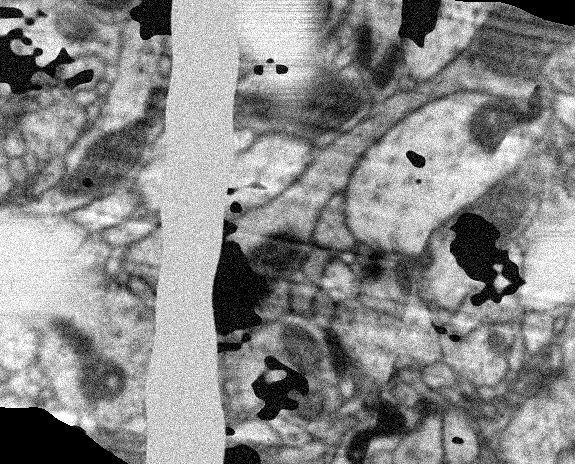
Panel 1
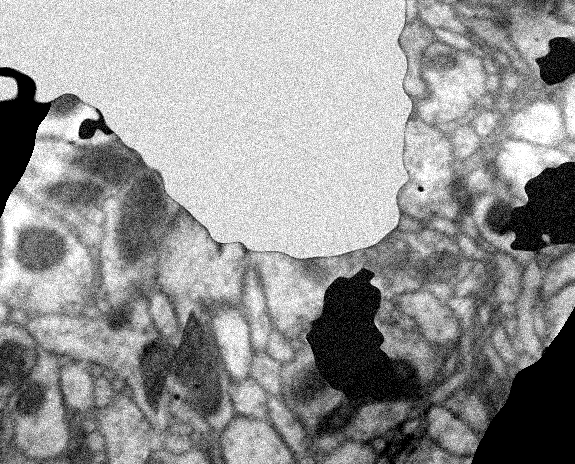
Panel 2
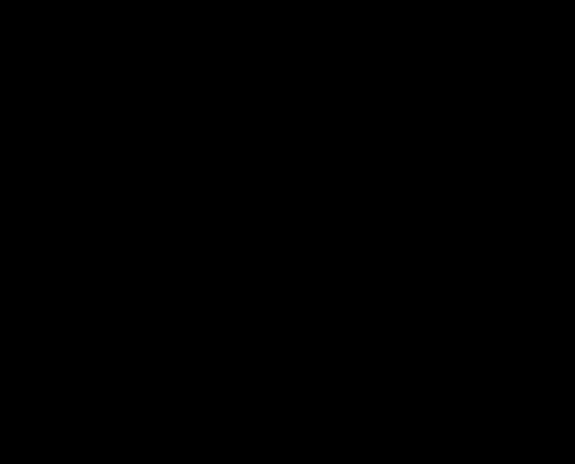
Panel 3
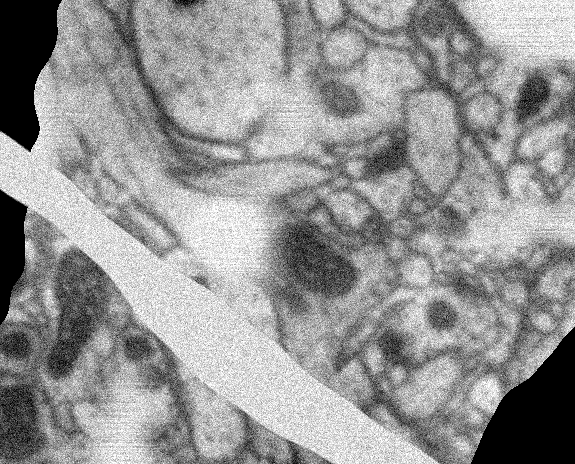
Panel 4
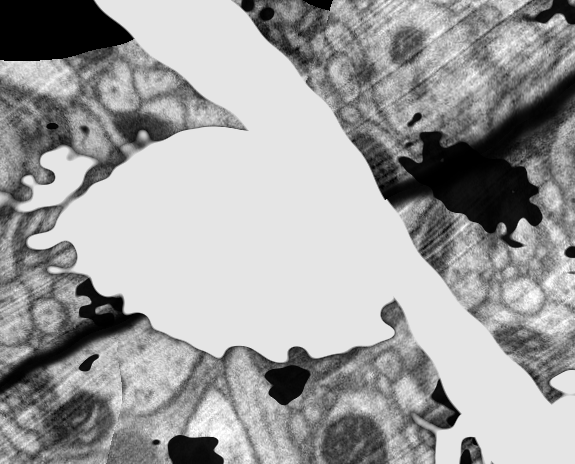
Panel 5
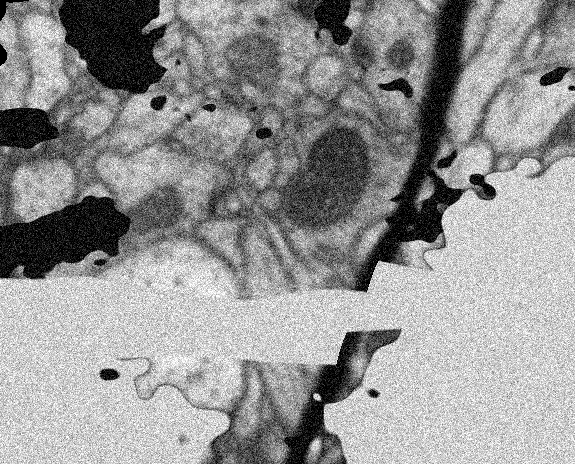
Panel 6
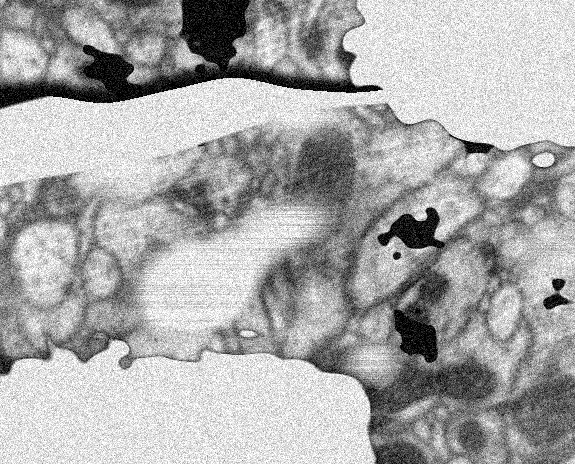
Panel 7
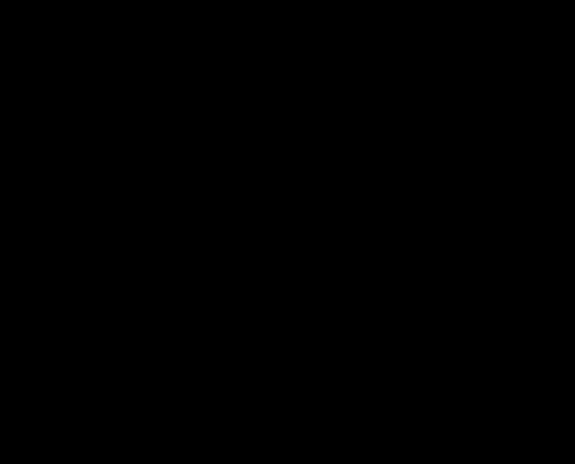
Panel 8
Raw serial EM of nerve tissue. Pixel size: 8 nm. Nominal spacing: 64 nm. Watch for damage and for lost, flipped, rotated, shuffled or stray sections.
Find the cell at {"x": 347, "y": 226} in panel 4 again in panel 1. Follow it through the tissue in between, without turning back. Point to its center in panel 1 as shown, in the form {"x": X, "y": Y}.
{"x": 338, "y": 281}

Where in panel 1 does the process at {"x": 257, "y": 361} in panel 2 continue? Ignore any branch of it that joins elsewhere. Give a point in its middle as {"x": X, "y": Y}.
{"x": 93, "y": 251}

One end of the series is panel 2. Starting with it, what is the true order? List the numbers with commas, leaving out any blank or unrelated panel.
2, 1, 5, 6, 7, 4

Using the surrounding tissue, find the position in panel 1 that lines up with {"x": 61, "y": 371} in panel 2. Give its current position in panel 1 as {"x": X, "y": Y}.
{"x": 100, "y": 48}

